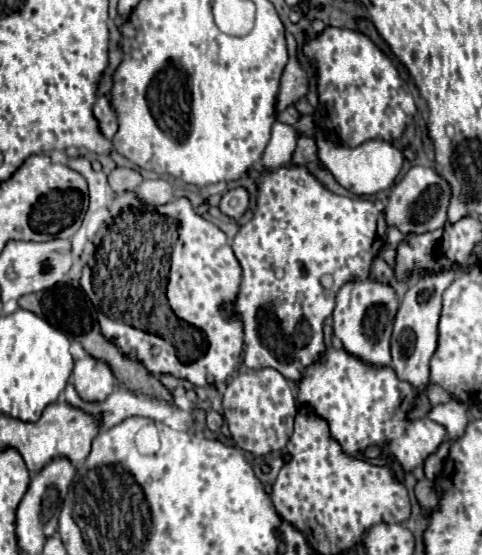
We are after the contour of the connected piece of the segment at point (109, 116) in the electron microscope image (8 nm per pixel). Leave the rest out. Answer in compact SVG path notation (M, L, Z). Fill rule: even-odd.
M98 96L96 104L94 104L94 116L100 122L100 130L102 134L110 140L112 138L112 120L116 120L116 110L112 108L112 102L108 96Z

